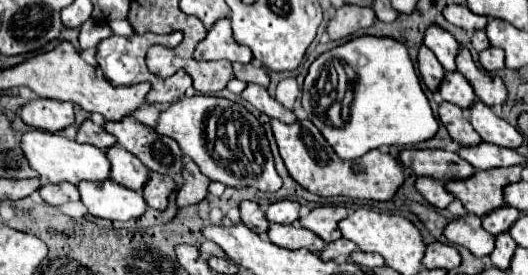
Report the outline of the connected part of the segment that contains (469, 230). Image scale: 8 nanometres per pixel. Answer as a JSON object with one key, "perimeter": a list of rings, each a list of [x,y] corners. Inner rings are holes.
{"perimeter":[[[465,214],[451,220],[443,234],[451,244],[465,246],[475,256],[487,256],[495,246],[495,236],[481,226],[481,218],[477,214]]]}

